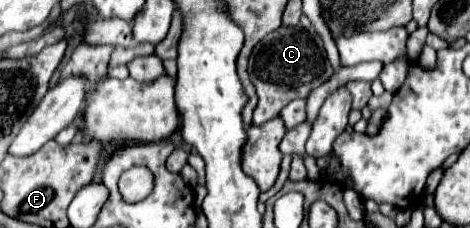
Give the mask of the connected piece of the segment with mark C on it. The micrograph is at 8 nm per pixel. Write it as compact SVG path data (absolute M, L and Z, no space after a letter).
M280 27L260 39L250 55L248 63L250 81L258 93L258 105L254 109L252 125L262 125L280 115L280 111L298 97L308 97L312 89L326 83L334 69L326 57L322 41L318 37L310 37L306 31L296 31L292 27Z

